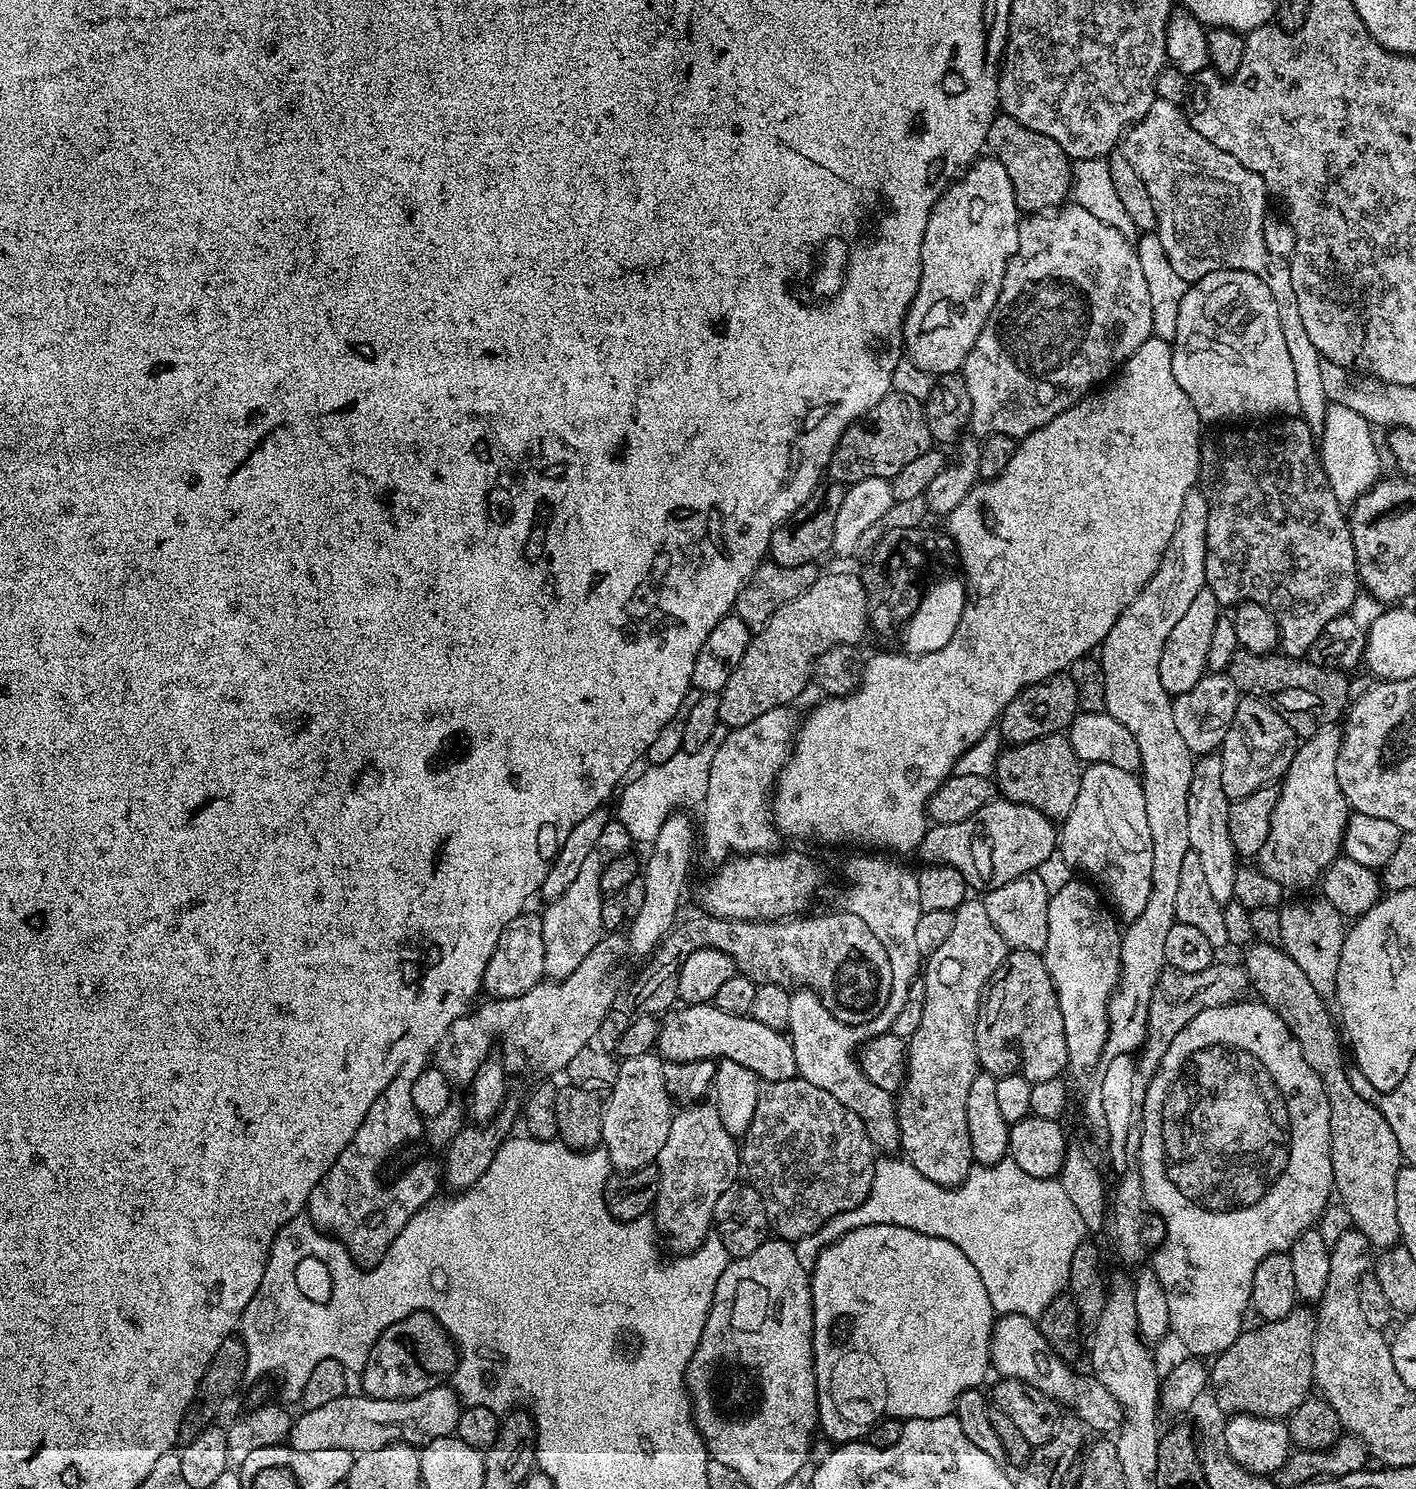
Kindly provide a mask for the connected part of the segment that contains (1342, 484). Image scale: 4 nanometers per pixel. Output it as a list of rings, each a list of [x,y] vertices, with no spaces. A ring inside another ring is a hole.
[[[1329,403],[1326,410],[1324,430],[1318,438],[1320,443],[1318,451],[1320,453],[1320,461],[1324,463],[1326,478],[1334,490],[1334,498],[1338,498],[1338,502],[1342,505],[1351,506],[1355,504],[1356,499],[1360,495],[1367,492],[1377,480],[1381,479],[1380,452],[1376,449],[1376,440],[1372,437],[1372,432],[1374,432],[1373,425],[1368,424],[1366,418],[1362,418],[1362,414],[1358,414],[1341,404]]]

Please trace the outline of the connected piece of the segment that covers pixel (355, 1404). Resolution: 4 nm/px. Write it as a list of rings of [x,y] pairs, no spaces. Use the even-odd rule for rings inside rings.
[[[441,1386],[426,1394],[418,1394],[405,1400],[375,1400],[363,1394],[346,1394],[342,1398],[334,1398],[334,1402],[326,1402],[320,1407],[309,1408],[293,1421],[288,1437],[289,1447],[307,1452],[334,1448],[345,1448],[354,1453],[381,1448],[393,1442],[403,1442],[413,1446],[425,1446],[432,1439],[450,1436],[455,1433],[456,1423],[462,1411],[459,1396],[451,1387]]]

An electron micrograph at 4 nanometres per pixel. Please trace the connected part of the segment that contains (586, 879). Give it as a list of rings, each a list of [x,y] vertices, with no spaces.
[[[592,852],[586,862],[582,862],[582,870],[574,877],[574,882],[557,900],[551,901],[542,912],[542,942],[544,943],[544,974],[548,978],[563,978],[574,974],[582,960],[602,938],[602,906],[604,901],[599,886],[599,878],[603,872],[605,861],[597,852]]]

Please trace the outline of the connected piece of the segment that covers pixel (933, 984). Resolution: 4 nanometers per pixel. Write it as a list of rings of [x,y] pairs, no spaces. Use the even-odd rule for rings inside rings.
[[[969,898],[956,907],[954,930],[932,956],[927,957],[922,968],[926,1006],[922,1006],[922,1022],[918,1030],[906,1040],[906,1071],[896,1101],[896,1117],[900,1131],[899,1151],[903,1159],[918,1170],[930,1182],[938,1182],[943,1188],[957,1188],[963,1184],[974,1167],[970,1146],[970,1126],[966,1126],[966,1094],[974,1082],[976,1062],[976,1019],[980,1017],[980,1001],[994,970],[1002,966],[1010,949],[998,934],[990,914],[986,914],[983,899]]]

